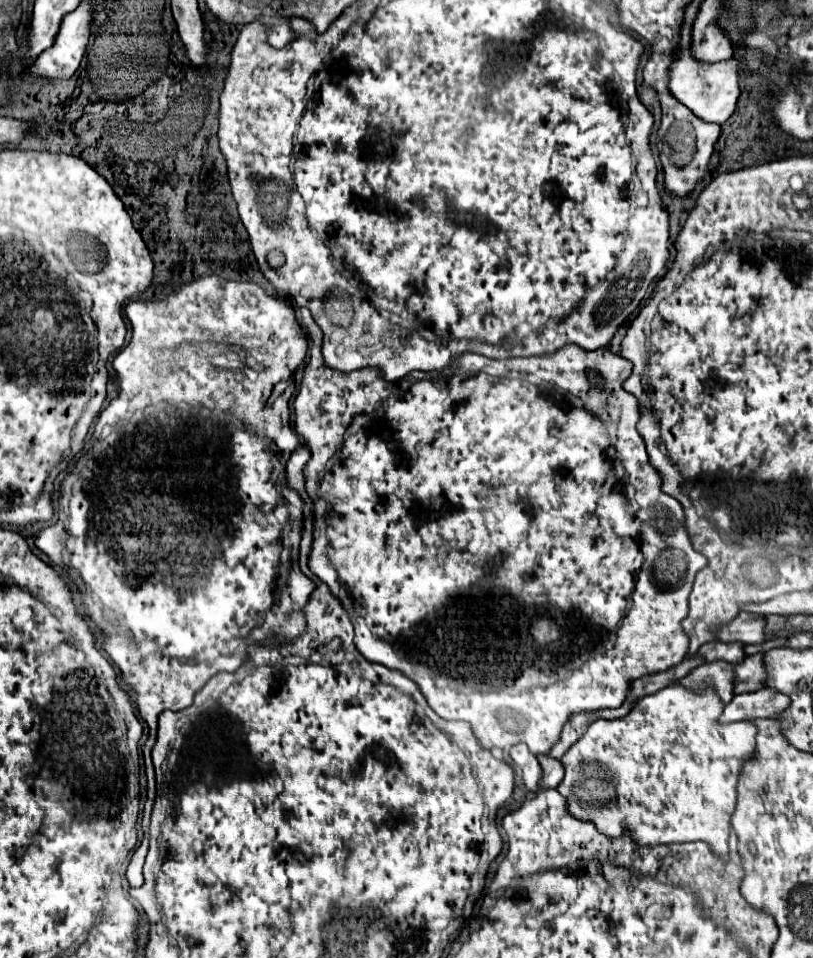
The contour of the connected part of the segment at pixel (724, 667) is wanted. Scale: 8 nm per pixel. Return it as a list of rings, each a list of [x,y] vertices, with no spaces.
[[[727,661],[703,663],[701,667],[693,669],[687,677],[681,679],[681,683],[691,689],[701,691],[705,687],[713,687],[723,703],[729,703],[733,699],[733,681],[735,681],[735,667]]]

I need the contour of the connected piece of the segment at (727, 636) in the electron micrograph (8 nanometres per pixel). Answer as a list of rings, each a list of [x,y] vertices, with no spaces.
[[[741,611],[731,623],[719,629],[721,641],[741,641],[741,643],[761,643],[765,641],[765,617]]]

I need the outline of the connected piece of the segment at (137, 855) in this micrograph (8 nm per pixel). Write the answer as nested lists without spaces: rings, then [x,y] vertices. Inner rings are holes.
[[[143,821],[143,829],[145,829],[145,839],[141,841],[141,845],[137,847],[137,851],[133,853],[133,857],[131,857],[131,863],[129,863],[129,867],[127,867],[127,873],[125,873],[125,877],[127,877],[127,881],[129,881],[129,885],[131,887],[141,887],[143,885],[143,863],[145,863],[145,855],[147,855],[147,847],[149,847],[149,839],[147,839],[147,827],[149,827],[149,823],[147,821]]]

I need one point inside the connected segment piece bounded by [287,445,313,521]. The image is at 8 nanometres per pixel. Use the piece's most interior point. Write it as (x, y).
(295, 480)

